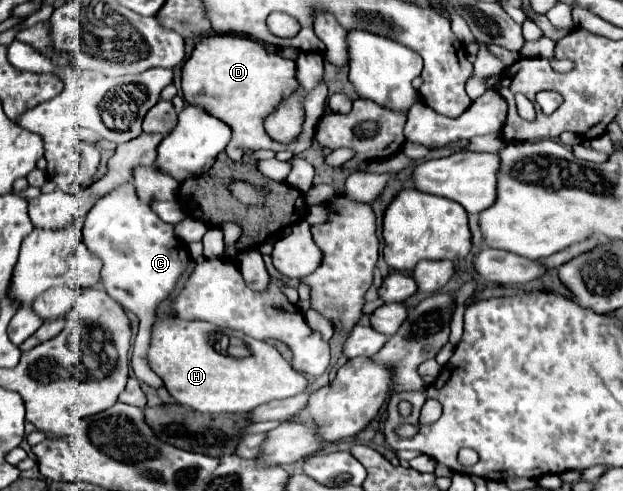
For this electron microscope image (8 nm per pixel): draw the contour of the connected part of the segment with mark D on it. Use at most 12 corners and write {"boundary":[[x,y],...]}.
{"boundary":[[242,36],[202,38],[182,66],[190,104],[232,128],[228,154],[312,144],[326,84],[300,136],[264,120],[298,92],[296,62]]}

